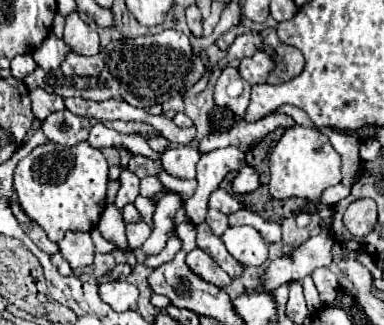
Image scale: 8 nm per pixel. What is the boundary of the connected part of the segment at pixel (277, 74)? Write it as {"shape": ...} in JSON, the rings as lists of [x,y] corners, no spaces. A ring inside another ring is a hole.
{"shape":[[[264,40],[262,50],[274,60],[274,68],[268,74],[270,84],[282,84],[286,80],[292,80],[304,68],[304,56],[302,56],[302,52],[298,48],[286,46],[282,42],[274,44],[274,42]]]}

